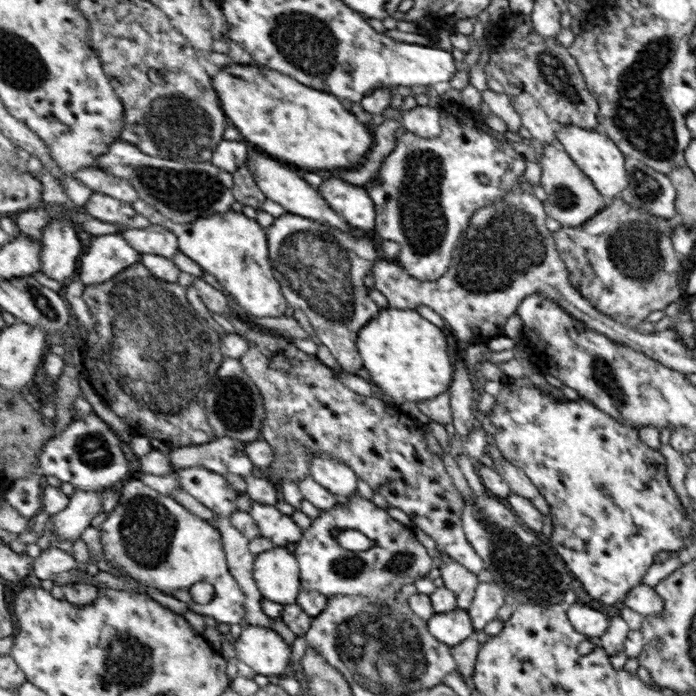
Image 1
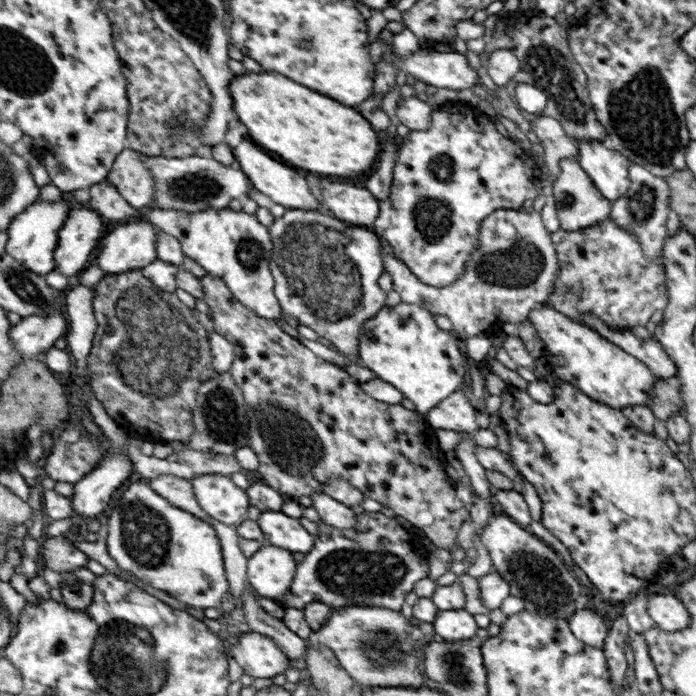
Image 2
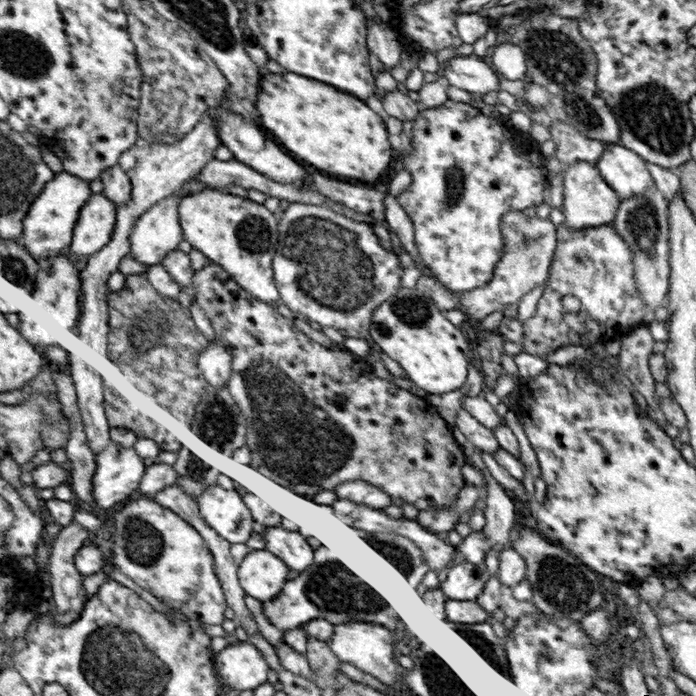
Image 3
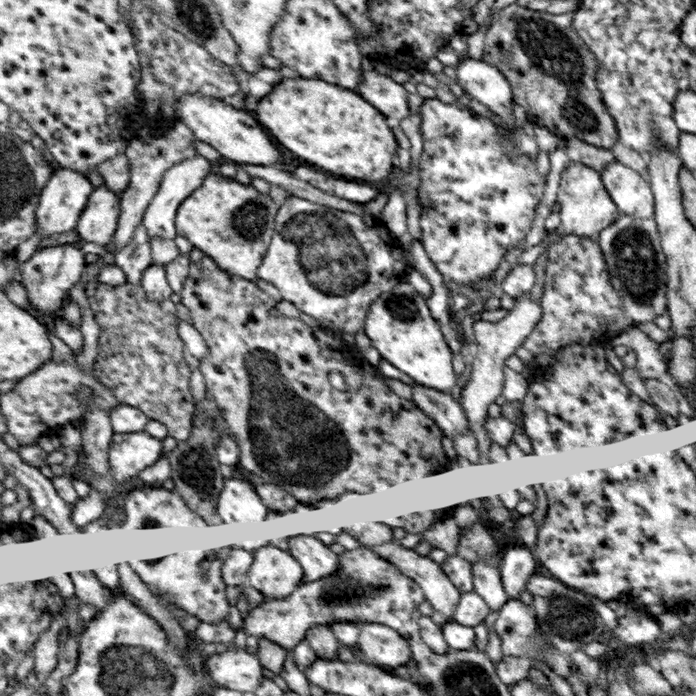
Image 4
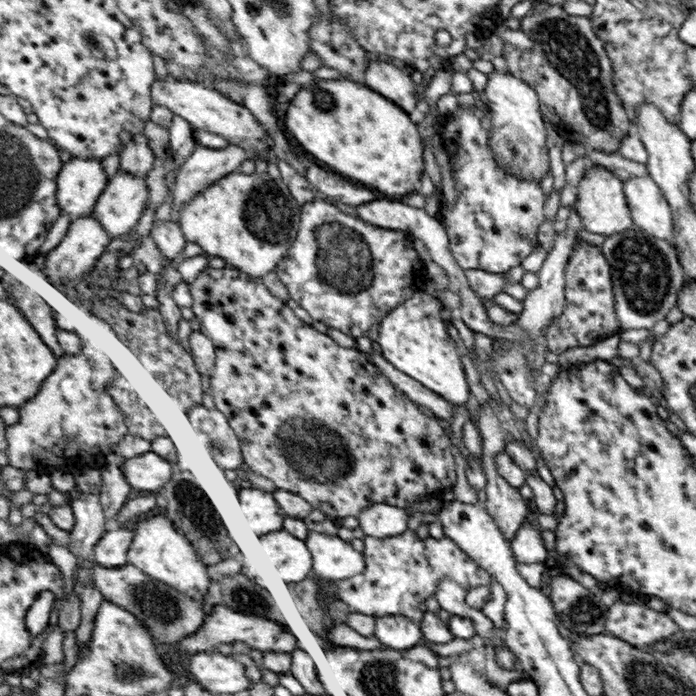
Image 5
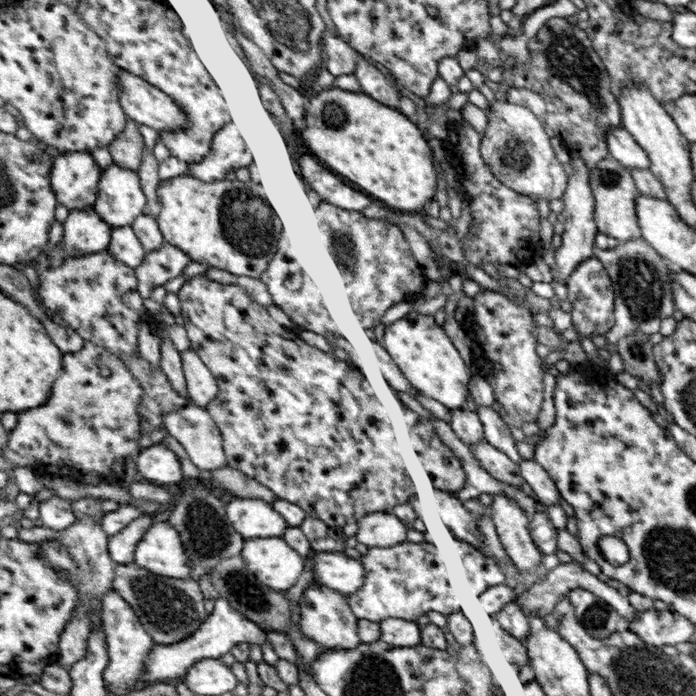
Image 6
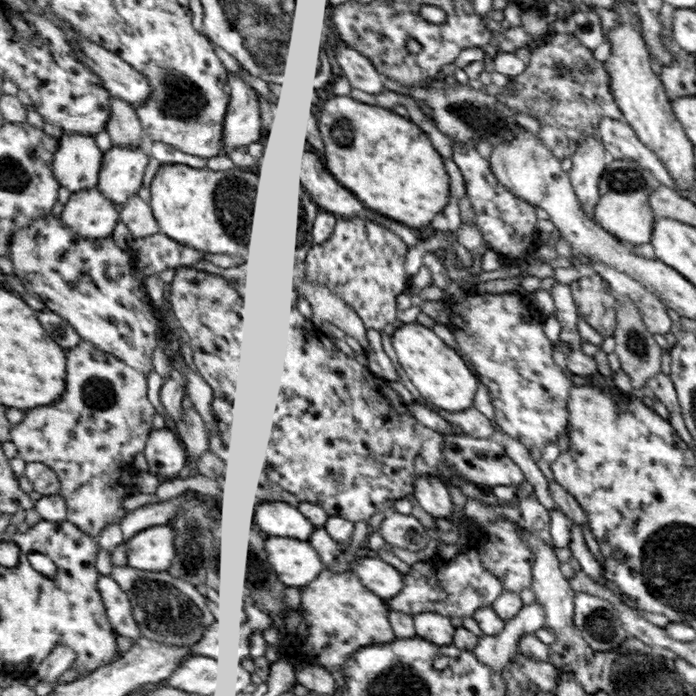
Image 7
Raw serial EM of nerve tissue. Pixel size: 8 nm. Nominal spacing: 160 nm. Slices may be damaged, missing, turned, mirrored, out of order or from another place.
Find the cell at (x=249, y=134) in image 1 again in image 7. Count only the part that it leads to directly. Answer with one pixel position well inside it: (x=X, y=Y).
(x=390, y=165)

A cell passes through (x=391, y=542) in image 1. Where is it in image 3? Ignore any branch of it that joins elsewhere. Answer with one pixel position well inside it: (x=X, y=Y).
(x=342, y=588)

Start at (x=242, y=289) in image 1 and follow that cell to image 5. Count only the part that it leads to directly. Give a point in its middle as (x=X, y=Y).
(x=254, y=222)

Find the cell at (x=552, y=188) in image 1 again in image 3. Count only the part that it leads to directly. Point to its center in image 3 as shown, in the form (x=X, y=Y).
(x=588, y=201)

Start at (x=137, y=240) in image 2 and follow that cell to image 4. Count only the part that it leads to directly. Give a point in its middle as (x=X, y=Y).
(x=180, y=182)

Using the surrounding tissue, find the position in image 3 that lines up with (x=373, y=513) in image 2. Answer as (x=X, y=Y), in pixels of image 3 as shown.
(x=384, y=500)

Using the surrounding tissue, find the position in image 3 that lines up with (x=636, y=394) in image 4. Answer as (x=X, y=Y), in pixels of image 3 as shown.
(x=639, y=400)

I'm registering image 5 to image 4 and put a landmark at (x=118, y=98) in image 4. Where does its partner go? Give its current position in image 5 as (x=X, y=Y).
(x=128, y=97)

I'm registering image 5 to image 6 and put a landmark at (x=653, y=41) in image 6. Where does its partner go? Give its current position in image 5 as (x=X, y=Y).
(x=658, y=36)

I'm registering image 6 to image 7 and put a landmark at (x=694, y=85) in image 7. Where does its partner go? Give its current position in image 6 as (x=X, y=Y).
(x=686, y=82)

